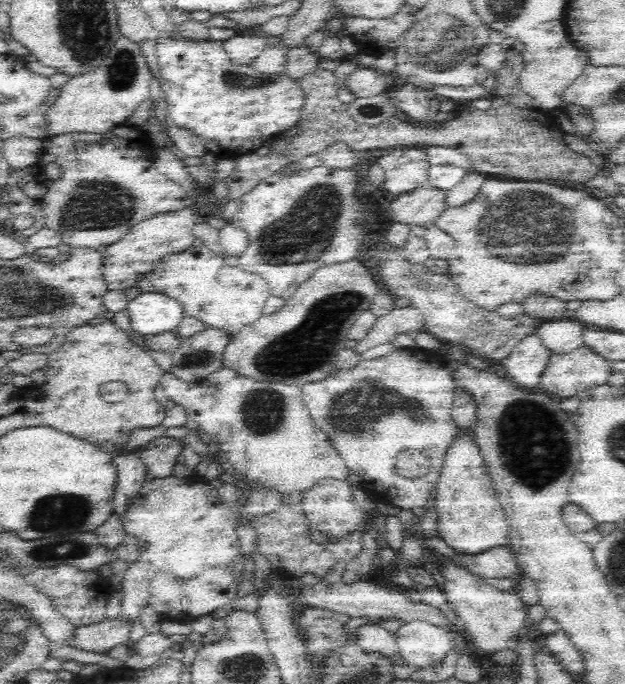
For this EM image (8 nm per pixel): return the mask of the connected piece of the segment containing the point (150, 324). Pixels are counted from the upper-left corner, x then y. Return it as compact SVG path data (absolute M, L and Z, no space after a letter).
M144 292L126 303L134 331L145 338L174 331L184 317L182 305L160 292Z

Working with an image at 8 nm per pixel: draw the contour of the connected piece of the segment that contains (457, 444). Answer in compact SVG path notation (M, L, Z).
M455 389L451 417L459 428L451 446L444 454L444 464L435 488L438 538L459 554L480 554L494 547L508 544L509 523L497 499L487 464L471 433L477 421L477 404L464 389Z

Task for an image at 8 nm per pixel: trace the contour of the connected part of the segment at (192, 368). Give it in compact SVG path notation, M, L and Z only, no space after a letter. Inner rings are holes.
M210 327L183 339L171 354L171 372L178 379L192 384L221 370L228 340L229 332Z

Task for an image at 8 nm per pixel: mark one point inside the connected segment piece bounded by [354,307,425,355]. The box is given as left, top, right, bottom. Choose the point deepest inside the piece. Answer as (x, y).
(401, 320)

